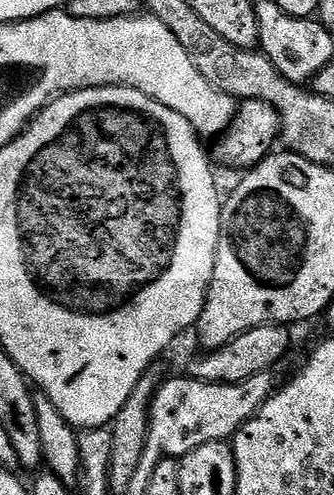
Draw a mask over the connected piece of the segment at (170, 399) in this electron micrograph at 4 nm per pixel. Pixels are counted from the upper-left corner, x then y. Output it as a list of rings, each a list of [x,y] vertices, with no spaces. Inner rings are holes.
[[[261,372],[239,384],[209,384],[186,374],[176,377],[175,380],[163,379],[148,409],[146,443],[142,445],[140,453],[140,468],[143,468],[143,473],[153,472],[154,467],[164,458],[181,458],[205,444],[229,441],[244,427],[247,420],[260,411],[264,402],[274,395],[276,383],[274,384],[272,377],[270,372]]]

